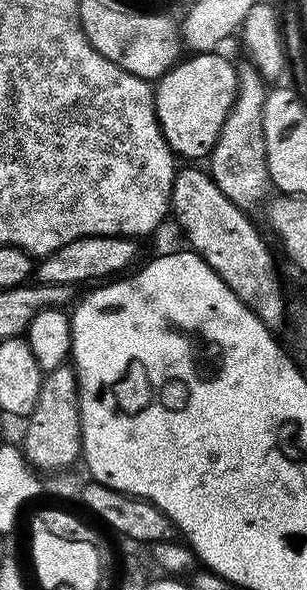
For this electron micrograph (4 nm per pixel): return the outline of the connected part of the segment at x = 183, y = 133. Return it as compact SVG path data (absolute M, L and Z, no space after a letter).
M214 50L190 55L190 60L174 64L155 84L153 101L163 138L174 154L186 156L189 162L204 161L212 154L219 130L223 130L223 122L237 97L234 61L219 53Z

